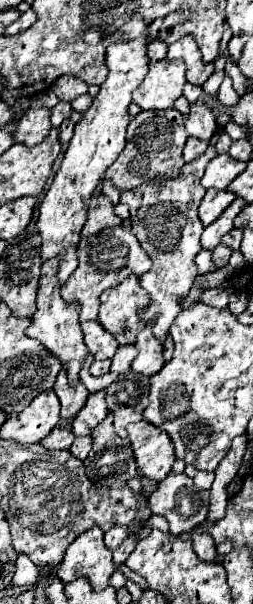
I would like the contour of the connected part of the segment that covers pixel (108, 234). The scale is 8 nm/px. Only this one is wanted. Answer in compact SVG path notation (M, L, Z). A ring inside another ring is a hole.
M127 225L107 227L95 235L83 237L77 245L77 259L79 259L79 267L73 271L73 275L69 277L69 281L61 289L61 297L67 303L79 303L81 305L81 321L97 317L99 295L105 289L119 285L129 275L139 277L151 269L151 259L141 249L139 241L135 239L135 235L131 233L131 229Z

